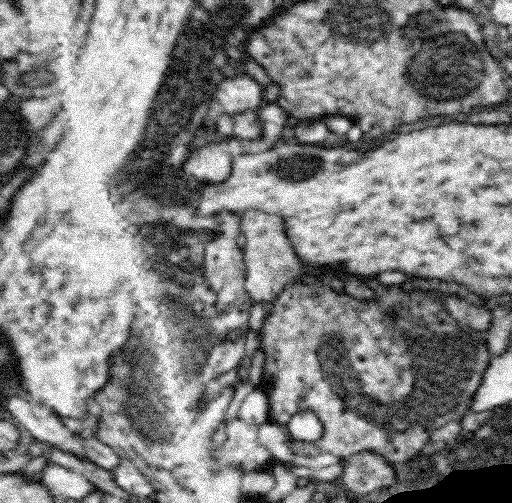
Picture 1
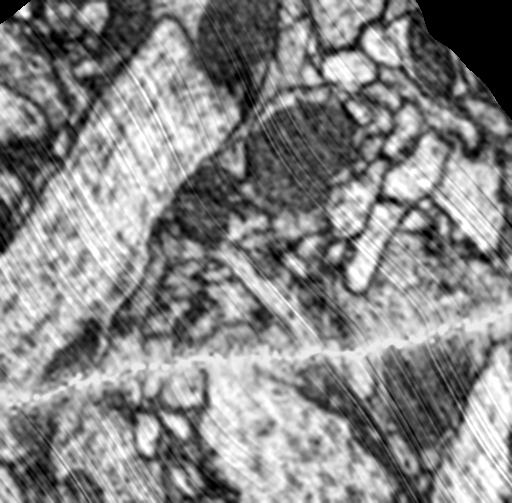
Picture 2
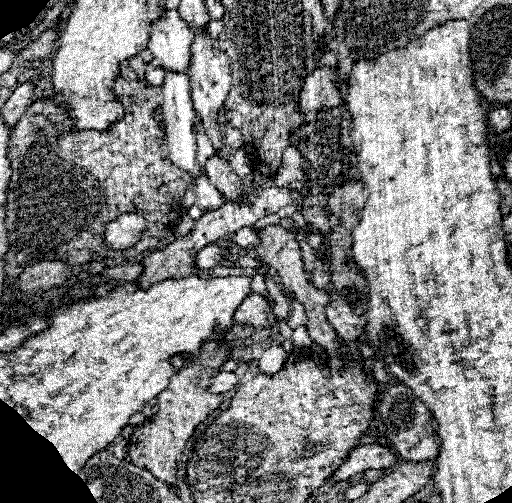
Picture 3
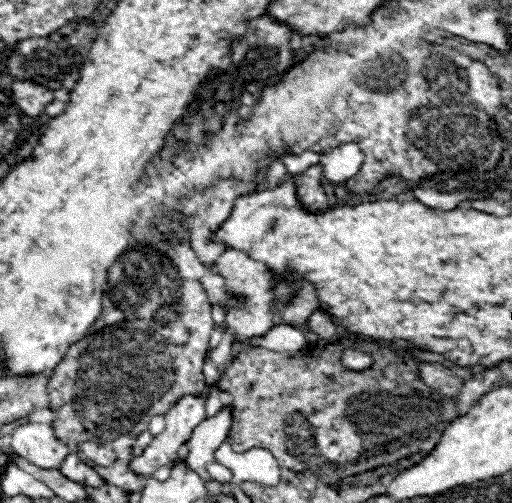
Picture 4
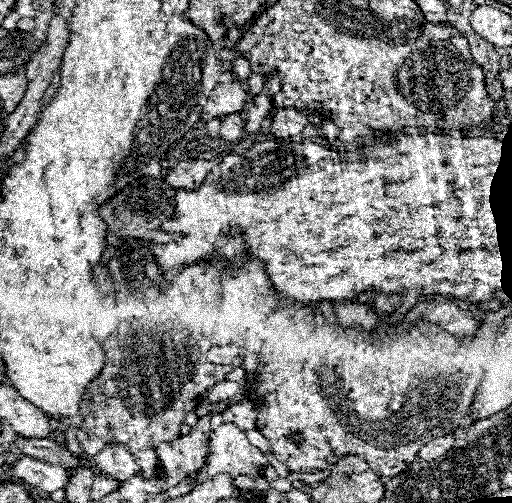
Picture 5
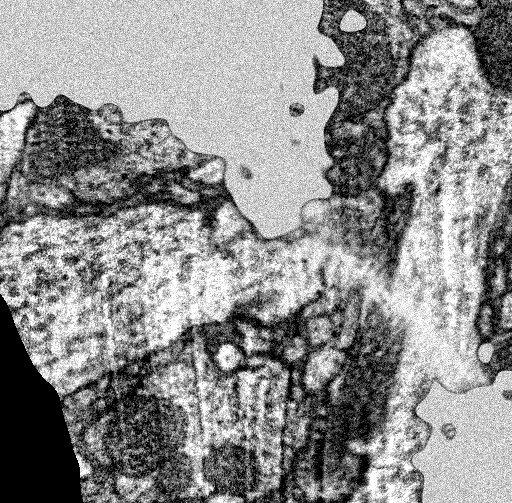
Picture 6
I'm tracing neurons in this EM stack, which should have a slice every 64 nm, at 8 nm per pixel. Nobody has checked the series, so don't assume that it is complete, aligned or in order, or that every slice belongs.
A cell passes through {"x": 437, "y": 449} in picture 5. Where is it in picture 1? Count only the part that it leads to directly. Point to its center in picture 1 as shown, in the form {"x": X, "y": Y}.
{"x": 449, "y": 432}

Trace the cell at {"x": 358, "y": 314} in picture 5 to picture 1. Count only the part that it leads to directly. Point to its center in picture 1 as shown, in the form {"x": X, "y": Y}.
{"x": 354, "y": 287}

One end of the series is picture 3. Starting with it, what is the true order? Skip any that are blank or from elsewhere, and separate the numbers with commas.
3, 2, 4, 6, 1, 5

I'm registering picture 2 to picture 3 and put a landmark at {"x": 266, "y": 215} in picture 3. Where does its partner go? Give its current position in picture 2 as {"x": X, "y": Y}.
{"x": 245, "y": 283}

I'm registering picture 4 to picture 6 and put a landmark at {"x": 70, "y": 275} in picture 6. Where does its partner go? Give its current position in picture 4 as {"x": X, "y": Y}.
{"x": 453, "y": 302}

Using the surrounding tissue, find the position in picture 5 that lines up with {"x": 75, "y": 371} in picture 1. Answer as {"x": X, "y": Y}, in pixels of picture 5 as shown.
{"x": 66, "y": 360}

